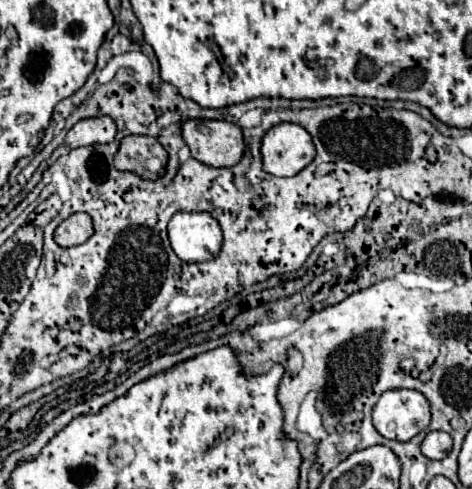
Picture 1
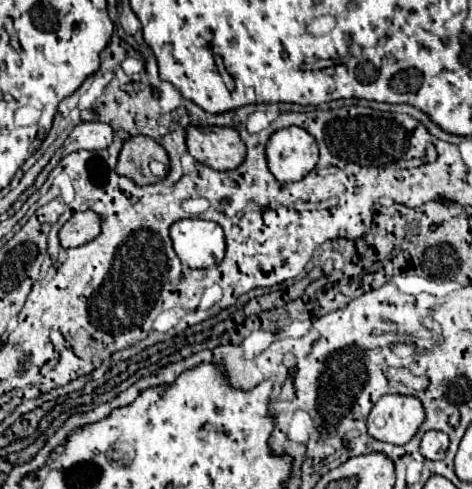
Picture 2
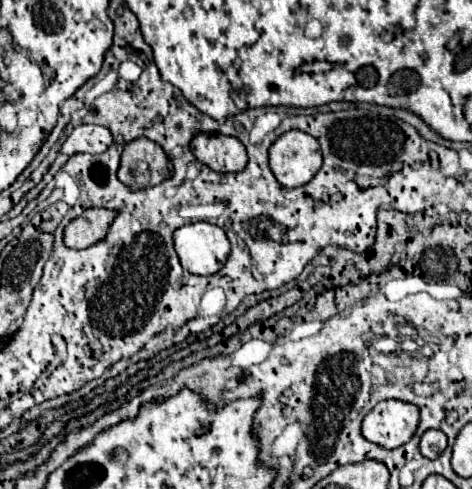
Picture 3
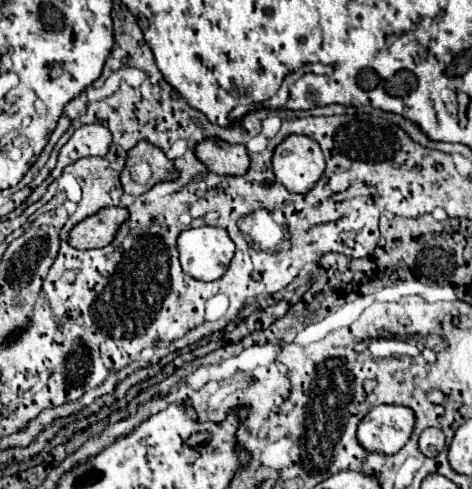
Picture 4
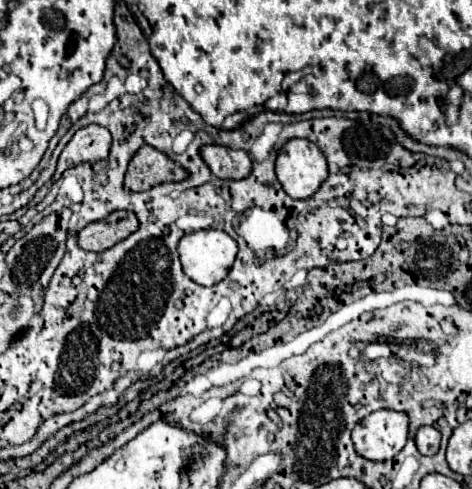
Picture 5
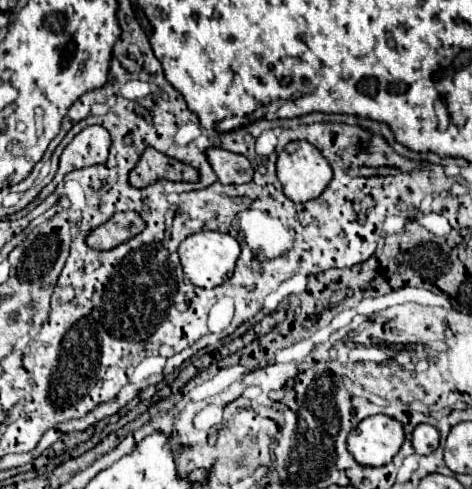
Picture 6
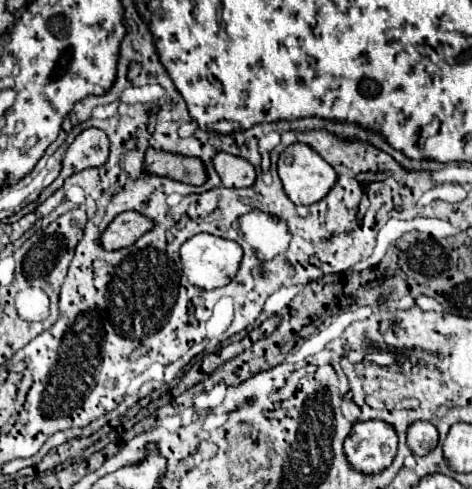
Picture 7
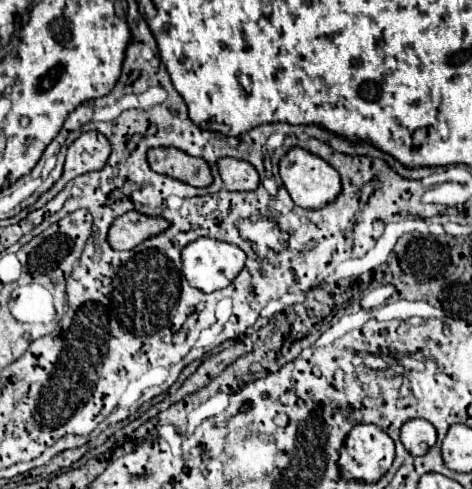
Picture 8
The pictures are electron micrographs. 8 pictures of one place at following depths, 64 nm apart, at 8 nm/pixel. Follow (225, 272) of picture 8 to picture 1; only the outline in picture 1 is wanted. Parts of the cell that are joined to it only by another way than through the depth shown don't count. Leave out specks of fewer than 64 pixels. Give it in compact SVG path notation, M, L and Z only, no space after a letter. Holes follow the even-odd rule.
M178 212L168 224L170 244L182 262L208 262L222 248L220 224L206 212Z

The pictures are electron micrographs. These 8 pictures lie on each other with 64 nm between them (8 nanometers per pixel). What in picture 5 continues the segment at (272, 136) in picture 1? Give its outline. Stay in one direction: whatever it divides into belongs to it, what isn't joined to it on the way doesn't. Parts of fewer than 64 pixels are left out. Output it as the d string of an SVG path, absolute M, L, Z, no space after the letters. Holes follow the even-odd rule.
M292 138L278 152L276 176L290 198L306 200L328 178L326 158L310 140Z

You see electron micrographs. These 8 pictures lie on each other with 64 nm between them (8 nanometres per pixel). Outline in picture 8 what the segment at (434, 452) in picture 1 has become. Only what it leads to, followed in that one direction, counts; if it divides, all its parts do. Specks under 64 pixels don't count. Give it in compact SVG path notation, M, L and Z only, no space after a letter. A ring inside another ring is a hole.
M414 418L404 422L404 426L400 428L400 440L412 456L422 456L428 448L434 446L436 430L430 422L422 418Z

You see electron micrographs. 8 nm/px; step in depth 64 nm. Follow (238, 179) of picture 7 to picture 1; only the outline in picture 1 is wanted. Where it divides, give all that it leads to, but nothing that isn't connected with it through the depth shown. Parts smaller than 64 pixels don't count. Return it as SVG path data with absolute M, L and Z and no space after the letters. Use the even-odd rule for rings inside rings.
M186 120L182 124L182 134L192 158L214 168L238 164L246 150L242 132L232 122Z

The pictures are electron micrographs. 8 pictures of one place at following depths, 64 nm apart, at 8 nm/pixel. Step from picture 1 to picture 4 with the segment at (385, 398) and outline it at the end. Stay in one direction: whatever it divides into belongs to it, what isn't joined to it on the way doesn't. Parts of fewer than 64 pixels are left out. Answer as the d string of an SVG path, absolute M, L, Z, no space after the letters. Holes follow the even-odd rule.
M376 406L358 424L356 440L368 452L396 454L410 438L414 428L414 412L406 406Z

